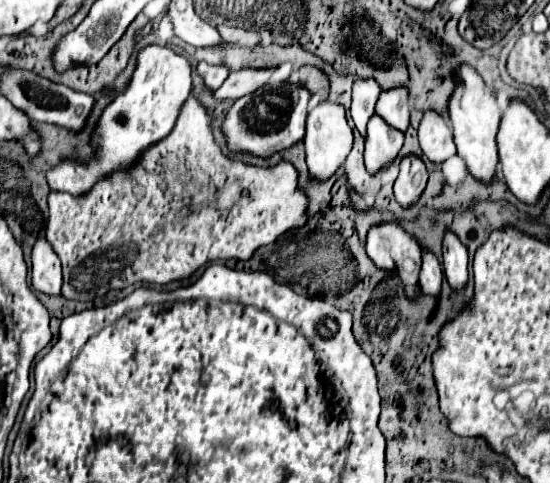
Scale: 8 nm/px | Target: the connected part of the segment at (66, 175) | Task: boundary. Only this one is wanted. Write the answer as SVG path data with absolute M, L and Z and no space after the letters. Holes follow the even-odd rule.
M149 44L137 52L135 70L131 82L123 92L115 94L114 100L104 109L97 125L89 136L89 144L95 148L93 156L85 162L79 158L63 158L59 164L47 170L47 182L59 192L87 192L103 172L127 170L139 158L143 148L155 144L175 124L175 114L191 90L191 64L185 56L175 54L169 46ZM117 117L125 117L119 122Z

